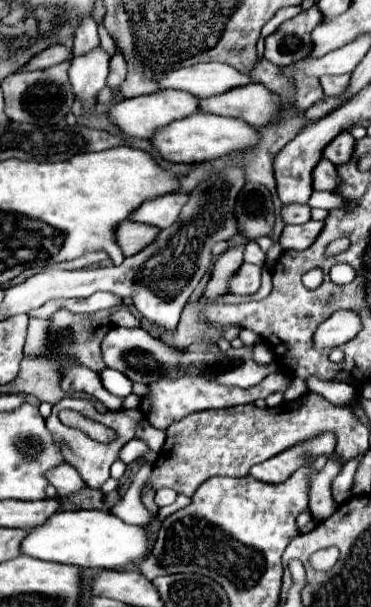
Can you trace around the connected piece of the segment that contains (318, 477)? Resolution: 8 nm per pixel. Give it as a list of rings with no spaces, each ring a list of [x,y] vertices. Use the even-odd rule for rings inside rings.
[[[330,457],[320,471],[312,471],[310,475],[309,509],[316,521],[327,519],[338,507],[332,497],[332,479],[340,473],[340,469],[342,461]]]

